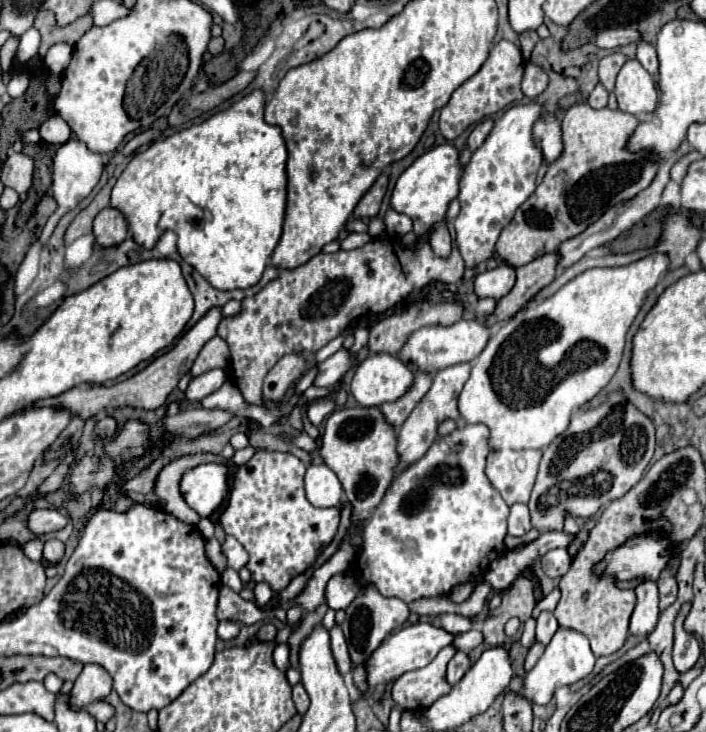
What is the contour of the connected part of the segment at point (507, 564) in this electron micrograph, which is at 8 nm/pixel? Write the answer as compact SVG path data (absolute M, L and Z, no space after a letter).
M548 531L548 533L542 533L536 541L524 545L522 549L508 551L500 559L492 561L486 569L486 575L490 575L492 591L508 589L516 581L516 577L524 569L538 563L546 551L550 551L554 547L568 547L574 543L574 539L576 539L576 535L570 535L566 531Z

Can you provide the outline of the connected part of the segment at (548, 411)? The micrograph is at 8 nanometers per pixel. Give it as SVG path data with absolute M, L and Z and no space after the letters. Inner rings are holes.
M652 253L652 255L644 257L644 259L638 259L638 261L630 263L630 265L622 265L622 267L594 267L594 269L586 269L578 277L570 279L552 297L548 297L544 301L538 301L534 307L530 307L526 311L518 311L516 317L508 319L498 331L494 331L494 335L490 337L486 349L474 359L470 379L464 383L464 389L462 389L460 401L458 401L458 409L462 413L462 419L466 423L484 423L490 429L490 447L492 449L544 449L544 447L548 447L560 433L566 431L566 427L570 423L572 411L580 409L594 395L598 395L598 391L602 387L606 387L608 381L612 379L612 375L616 373L616 369L618 369L618 365L622 361L622 353L624 353L624 345L626 345L626 333L628 333L630 325L634 323L634 319L636 319L644 299L648 297L648 293L658 285L662 275L668 271L668 265L670 265L668 253Z

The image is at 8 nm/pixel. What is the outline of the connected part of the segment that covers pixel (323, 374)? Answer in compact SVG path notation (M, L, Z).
M340 349L338 353L334 353L324 363L318 365L318 375L314 379L314 385L330 389L336 381L344 377L344 373L352 367L352 363L354 363L354 357L348 353L348 349Z

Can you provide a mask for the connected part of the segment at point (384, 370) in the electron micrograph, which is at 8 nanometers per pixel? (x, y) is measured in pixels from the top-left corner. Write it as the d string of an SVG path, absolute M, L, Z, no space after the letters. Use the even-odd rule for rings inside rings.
M372 355L358 363L350 391L362 407L400 399L412 387L412 371L394 355Z

